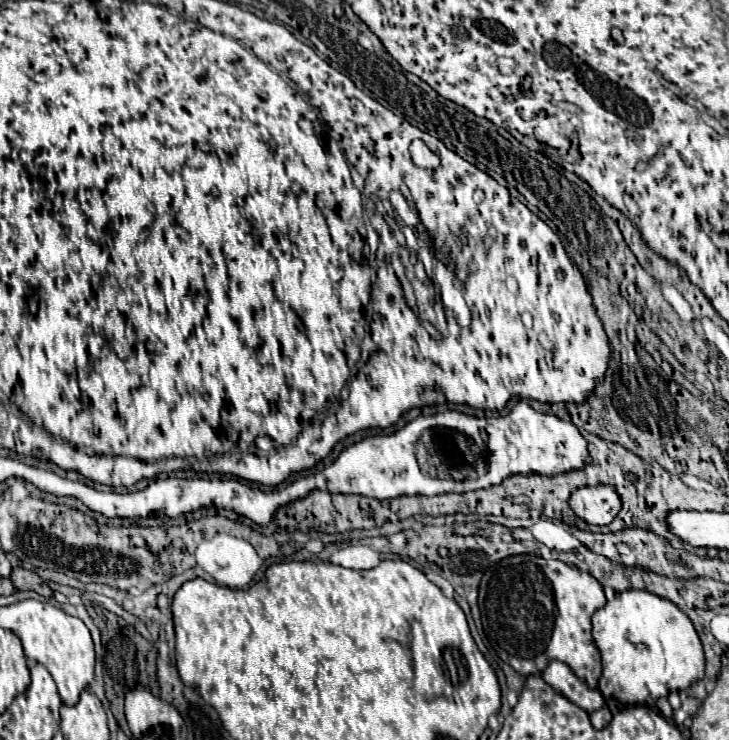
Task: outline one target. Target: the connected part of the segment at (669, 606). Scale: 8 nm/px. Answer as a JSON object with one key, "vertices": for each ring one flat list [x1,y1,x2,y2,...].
{"vertices":[[628,589,616,593,612,601,594,613,592,637,602,655,602,675,598,689,604,697,614,697,620,703,654,707,656,699,668,697,672,691,684,691,704,677,704,651,692,621,672,601,662,599,650,591]]}

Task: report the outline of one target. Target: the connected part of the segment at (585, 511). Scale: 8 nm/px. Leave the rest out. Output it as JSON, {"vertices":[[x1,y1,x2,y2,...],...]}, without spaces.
{"vertices":[[608,485,580,487,570,495,574,515,590,525,608,525,618,515,622,503,618,493]]}

